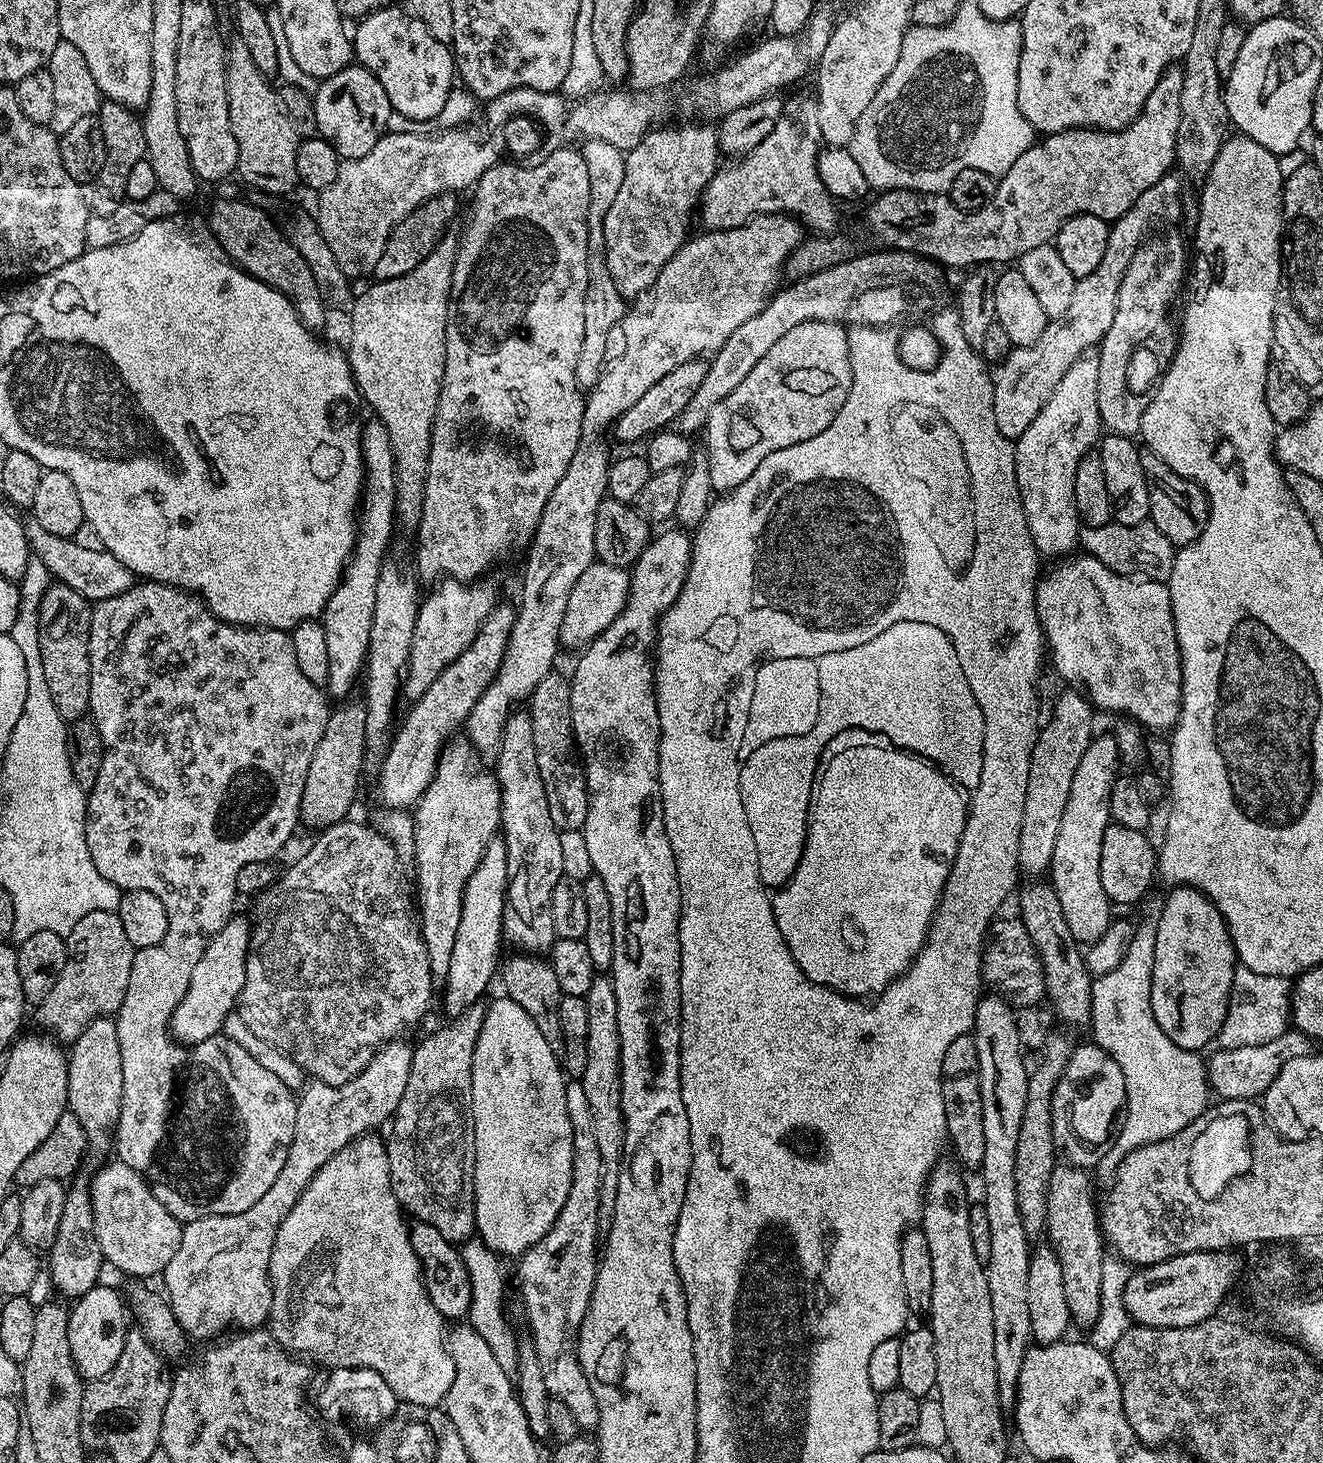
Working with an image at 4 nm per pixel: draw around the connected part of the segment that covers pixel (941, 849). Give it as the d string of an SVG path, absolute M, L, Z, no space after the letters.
M881 746L878 750L868 752L868 754L874 754L876 764L878 764L878 760L880 760L880 765L882 765L876 766L876 770L878 770L878 772L874 772L874 776L860 774L860 772L856 772L856 770L850 770L850 772L848 772L848 768L846 768L846 758L842 756L840 760L834 760L834 762L826 768L826 772L824 772L824 776L822 776L820 784L812 784L816 788L816 794L814 794L814 802L812 802L812 826L810 826L810 840L808 840L808 844L804 844L804 846L802 846L802 852L799 852L799 856L796 856L794 874L792 875L792 879L789 880L786 885L786 891L788 891L790 895L796 897L793 898L792 904L780 904L780 902L776 902L773 903L772 906L772 909L774 910L774 918L778 922L778 930L782 930L782 938L786 942L786 946L790 950L790 954L794 958L794 962L798 962L798 966L805 970L813 970L812 968L816 968L816 973L814 972L814 979L816 983L824 984L827 988L833 988L834 991L840 992L842 995L849 998L872 998L883 992L884 989L887 988L897 976L900 976L906 971L906 969L908 969L908 966L911 964L913 958L920 953L920 947L922 947L924 941L928 939L928 928L932 924L932 916L936 913L936 907L940 905L940 895L944 889L944 883L948 877L948 871L952 869L952 863L956 857L958 842L962 838L964 823L968 820L969 801L966 799L965 793L961 791L961 789L955 782L952 781L952 779L949 778L949 776L944 775L944 773L941 772L935 764L925 760L923 756L905 752L895 746Z

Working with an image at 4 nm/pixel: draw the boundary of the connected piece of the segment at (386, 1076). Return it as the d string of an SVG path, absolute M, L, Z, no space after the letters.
M393 1038L373 1056L366 1070L362 1070L362 1074L358 1074L350 1082L337 1085L309 1083L299 1093L296 1102L294 1142L290 1142L290 1154L286 1154L282 1174L274 1178L274 1186L270 1186L270 1190L266 1190L266 1194L262 1194L262 1198L258 1198L258 1202L254 1202L250 1210L242 1210L242 1214L207 1216L187 1221L183 1225L182 1242L178 1242L178 1250L174 1250L174 1258L170 1258L170 1262L164 1267L162 1281L164 1280L163 1291L166 1293L168 1305L172 1307L174 1318L182 1326L185 1336L193 1341L212 1342L232 1329L247 1330L268 1324L272 1305L272 1280L268 1276L268 1271L278 1226L282 1226L286 1214L294 1206L294 1202L298 1202L302 1190L306 1190L314 1174L318 1174L318 1170L327 1160L341 1152L357 1136L371 1133L384 1119L385 1123L396 1115L396 1107L398 1102L402 1102L402 1094L410 1078L412 1050L413 1045L407 1044L404 1038Z

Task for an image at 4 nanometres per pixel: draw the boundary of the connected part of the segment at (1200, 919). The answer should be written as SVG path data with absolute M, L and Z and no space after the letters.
M1176 886L1164 900L1160 916L1155 917L1156 941L1154 942L1154 970L1152 971L1152 1009L1158 1026L1178 1046L1204 1050L1208 1043L1220 1035L1220 1027L1226 1018L1228 995L1232 989L1234 970L1238 966L1236 947L1228 933L1228 923L1214 906L1211 898L1196 888Z

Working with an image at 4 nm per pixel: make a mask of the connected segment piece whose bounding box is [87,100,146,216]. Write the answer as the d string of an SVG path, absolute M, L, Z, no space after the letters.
M104 100L98 117L102 138L105 140L105 160L95 180L90 184L87 198L91 215L105 216L114 214L114 210L122 206L122 202L126 199L126 181L129 179L130 169L140 160L145 159L146 153L144 151L144 126L141 117L133 109L113 100Z

